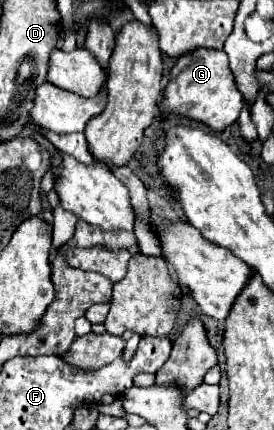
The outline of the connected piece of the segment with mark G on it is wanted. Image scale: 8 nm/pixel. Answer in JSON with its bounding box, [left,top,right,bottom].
[160,48,244,130]

